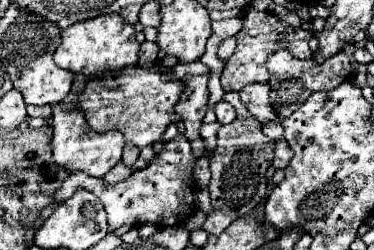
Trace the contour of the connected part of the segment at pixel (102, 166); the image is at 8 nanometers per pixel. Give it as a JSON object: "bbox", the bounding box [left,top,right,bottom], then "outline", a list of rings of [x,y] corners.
{"bbox":[51,104,125,178],"outline":[[[57,104],[53,106],[53,140],[51,140],[51,148],[53,148],[53,162],[57,166],[61,166],[67,172],[85,172],[89,176],[95,178],[103,178],[115,164],[119,164],[121,160],[121,152],[125,146],[125,140],[119,132],[93,132],[83,114],[77,110],[63,110]]]}

